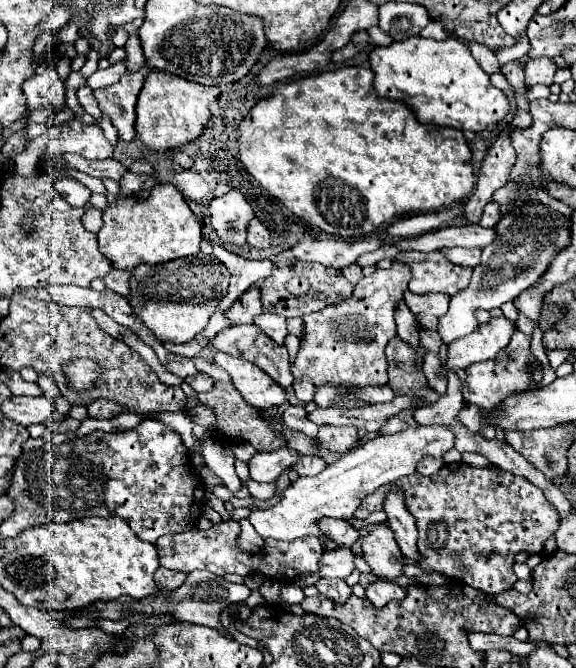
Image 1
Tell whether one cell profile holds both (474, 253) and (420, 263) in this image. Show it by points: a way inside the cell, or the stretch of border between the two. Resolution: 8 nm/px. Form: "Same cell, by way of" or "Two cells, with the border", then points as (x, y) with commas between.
Two cells, with the border (442, 251), (442, 253), (445, 255), (445, 258), (447, 258), (447, 260), (449, 260), (451, 264), (462, 267), (469, 267), (472, 269)

